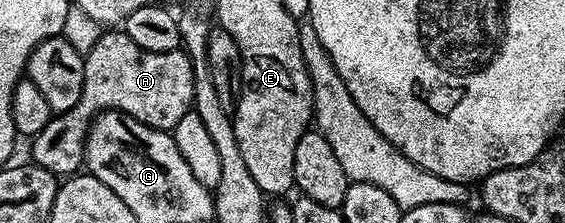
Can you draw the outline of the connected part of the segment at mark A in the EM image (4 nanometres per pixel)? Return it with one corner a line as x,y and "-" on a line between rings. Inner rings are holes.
105,31
101,37
87,50
84,54
85,58
85,91
84,96
87,101
93,105
98,105
98,110
101,111
116,111
118,113
126,113
128,117
133,117
136,121
142,121
148,125
150,129
160,129
162,131
172,131
179,123
179,119
183,119
183,115
190,112
193,105
193,63
189,59
189,54
182,51
180,48
175,48
170,53
149,53
146,49
140,47
125,36
121,31

